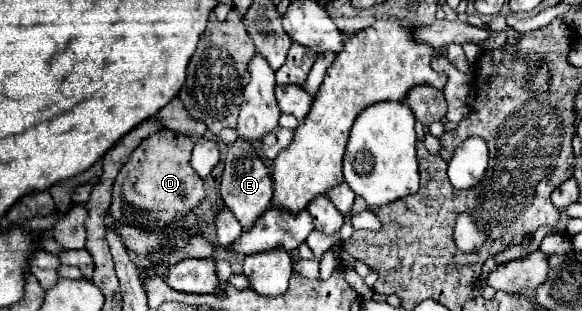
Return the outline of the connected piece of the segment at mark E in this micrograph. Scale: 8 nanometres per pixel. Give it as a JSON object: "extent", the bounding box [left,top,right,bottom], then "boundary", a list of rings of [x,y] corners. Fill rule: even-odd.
{"extent":[220,138,272,230],"boundary":[[[238,138],[226,148],[224,170],[220,176],[220,196],[222,196],[222,202],[234,212],[234,216],[238,218],[244,230],[248,230],[256,222],[256,218],[260,218],[270,208],[270,200],[272,200],[270,170],[264,164],[264,158],[258,146],[252,140]]]}

